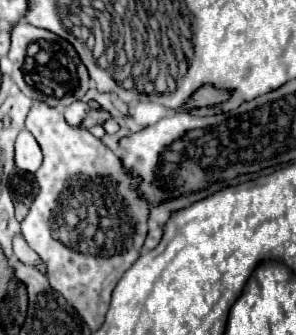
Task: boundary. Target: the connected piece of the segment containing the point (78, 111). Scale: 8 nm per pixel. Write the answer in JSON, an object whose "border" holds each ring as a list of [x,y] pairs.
{"border":[[[75,101],[75,103],[71,103],[71,105],[65,109],[65,119],[67,119],[69,125],[79,127],[79,125],[83,123],[87,111],[89,111],[89,105],[87,105],[87,103],[83,103],[83,101]]]}

